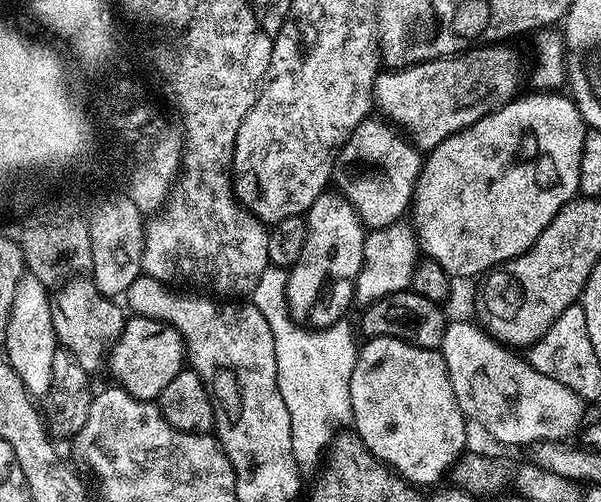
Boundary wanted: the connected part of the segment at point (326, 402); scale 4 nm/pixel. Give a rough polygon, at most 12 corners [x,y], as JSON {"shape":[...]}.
{"shape":[[264,269],[250,303],[274,334],[294,462],[321,467],[352,424],[358,339],[347,319],[305,326],[288,273]]}

